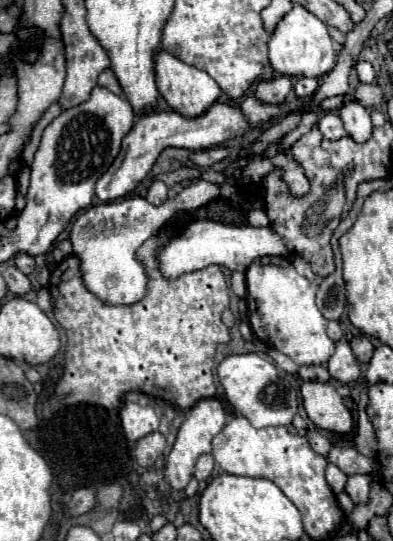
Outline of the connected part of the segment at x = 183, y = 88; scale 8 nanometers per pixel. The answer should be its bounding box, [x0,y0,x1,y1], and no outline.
[156,52,222,118]

